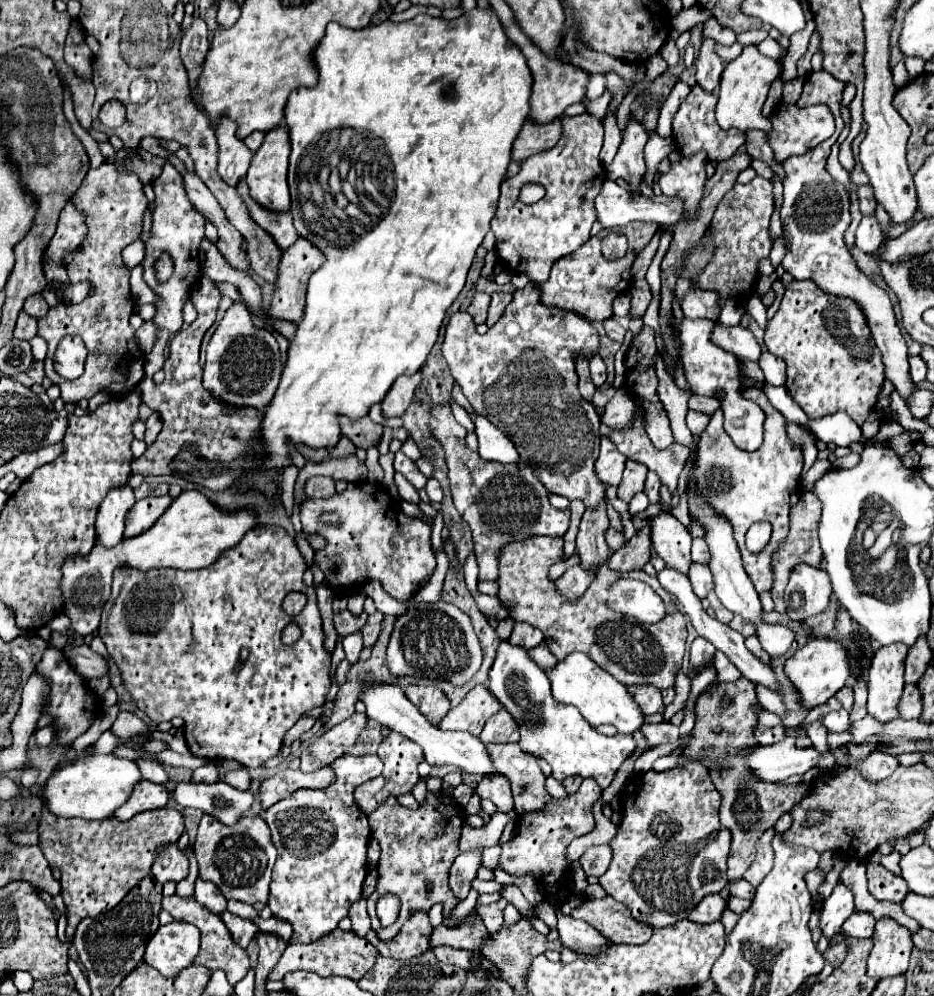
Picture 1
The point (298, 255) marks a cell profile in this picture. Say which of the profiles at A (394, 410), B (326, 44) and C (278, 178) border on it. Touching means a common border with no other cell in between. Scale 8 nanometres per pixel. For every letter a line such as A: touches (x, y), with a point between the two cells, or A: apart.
A: apart
B: touches (313, 272)
C: apart

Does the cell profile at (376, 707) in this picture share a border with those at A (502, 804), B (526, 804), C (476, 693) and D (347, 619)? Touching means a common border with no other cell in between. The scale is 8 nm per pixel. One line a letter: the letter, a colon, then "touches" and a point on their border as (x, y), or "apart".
A: touches (486, 773)
B: touches (489, 757)
C: touches (459, 731)
D: apart

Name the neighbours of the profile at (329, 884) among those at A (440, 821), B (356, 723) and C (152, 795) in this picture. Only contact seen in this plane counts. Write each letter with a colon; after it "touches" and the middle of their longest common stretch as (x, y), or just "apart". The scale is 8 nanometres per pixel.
A: touches (368, 824)
B: touches (337, 758)
C: apart

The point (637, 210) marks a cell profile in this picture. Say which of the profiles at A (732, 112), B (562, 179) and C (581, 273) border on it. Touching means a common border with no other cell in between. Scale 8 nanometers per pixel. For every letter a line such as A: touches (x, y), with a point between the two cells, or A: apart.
A: apart
B: touches (596, 198)
C: touches (639, 220)

